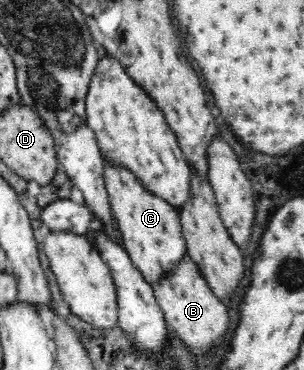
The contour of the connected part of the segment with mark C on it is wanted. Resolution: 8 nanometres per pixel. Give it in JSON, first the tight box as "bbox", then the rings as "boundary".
{"bbox":[104,160,187,282],"boundary":[[[104,160],[104,181],[109,203],[117,228],[122,234],[122,244],[132,264],[141,271],[146,282],[158,282],[164,274],[172,272],[187,254],[179,211],[163,198],[144,189],[138,177],[123,166],[113,166]]]}

